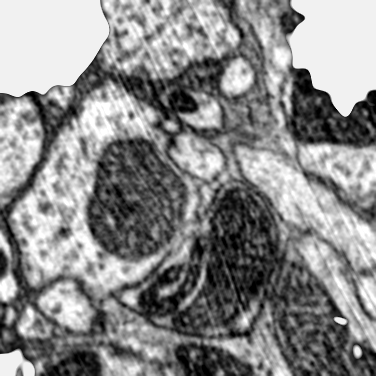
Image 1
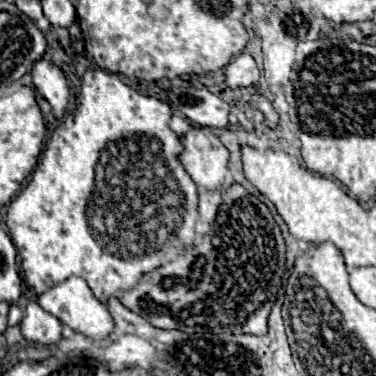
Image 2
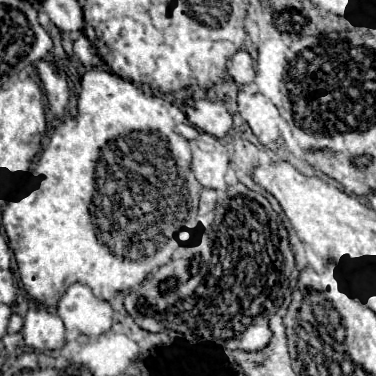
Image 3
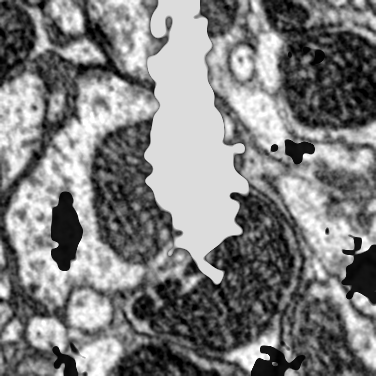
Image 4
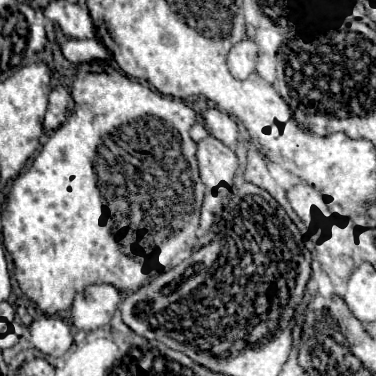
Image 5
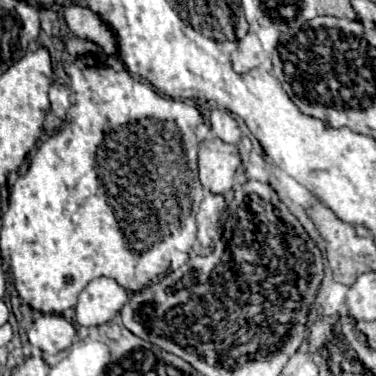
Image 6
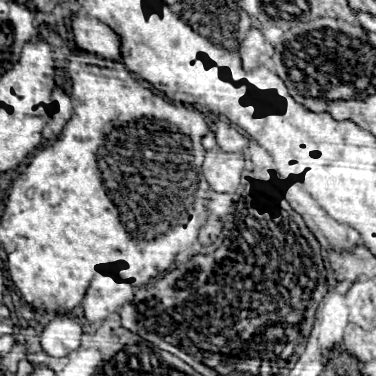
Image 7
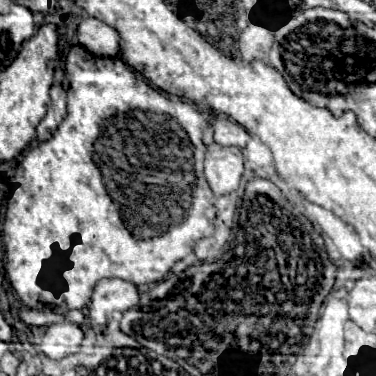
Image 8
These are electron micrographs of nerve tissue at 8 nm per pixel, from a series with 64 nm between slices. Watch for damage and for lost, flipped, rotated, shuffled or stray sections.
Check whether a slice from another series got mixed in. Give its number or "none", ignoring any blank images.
none

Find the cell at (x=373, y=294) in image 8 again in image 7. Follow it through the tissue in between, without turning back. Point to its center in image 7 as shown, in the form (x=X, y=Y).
(x=368, y=298)

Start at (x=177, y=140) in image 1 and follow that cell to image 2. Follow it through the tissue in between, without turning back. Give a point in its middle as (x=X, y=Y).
(x=204, y=158)

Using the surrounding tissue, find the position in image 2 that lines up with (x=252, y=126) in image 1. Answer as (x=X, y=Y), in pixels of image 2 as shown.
(x=254, y=119)

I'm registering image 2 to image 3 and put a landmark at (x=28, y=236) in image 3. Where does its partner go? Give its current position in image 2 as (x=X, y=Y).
(x=29, y=229)

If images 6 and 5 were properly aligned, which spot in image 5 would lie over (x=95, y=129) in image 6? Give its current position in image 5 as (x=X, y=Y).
(x=94, y=127)

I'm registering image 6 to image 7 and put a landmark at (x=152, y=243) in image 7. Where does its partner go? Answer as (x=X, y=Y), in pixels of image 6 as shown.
(x=150, y=247)

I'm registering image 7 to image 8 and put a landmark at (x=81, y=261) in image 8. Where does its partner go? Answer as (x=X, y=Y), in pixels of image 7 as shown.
(x=79, y=257)

